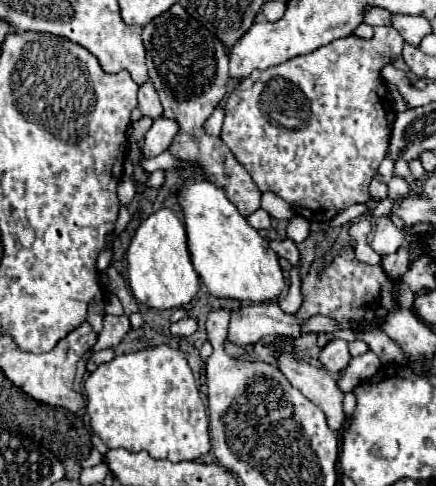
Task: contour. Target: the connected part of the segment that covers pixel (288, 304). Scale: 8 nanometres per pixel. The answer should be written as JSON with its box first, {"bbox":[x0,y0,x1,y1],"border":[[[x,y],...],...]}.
{"bbox":[278,268,302,314],"border":[[[292,268],[290,270],[290,288],[288,288],[288,294],[278,300],[280,308],[286,312],[286,314],[296,314],[300,304],[302,304],[302,294],[300,294],[300,270],[298,268]]]}

